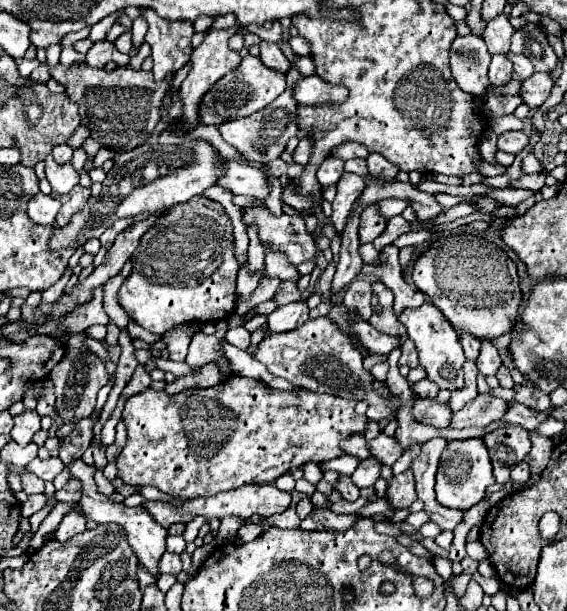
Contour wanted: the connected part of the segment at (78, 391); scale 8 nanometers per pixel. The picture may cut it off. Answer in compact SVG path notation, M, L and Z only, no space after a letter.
M81 354L77 360L73 358L63 358L53 370L49 380L55 386L55 412L63 418L63 422L73 424L79 422L81 418L87 418L93 414L95 410L95 400L97 400L97 392L109 382L105 364L95 356L95 354Z

